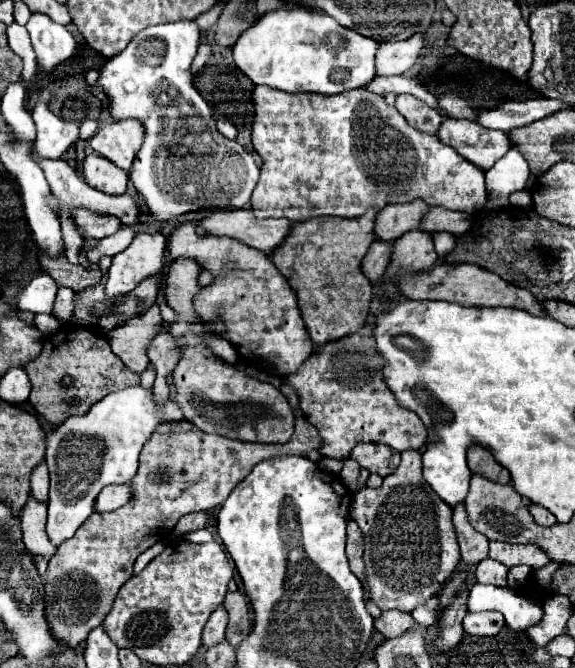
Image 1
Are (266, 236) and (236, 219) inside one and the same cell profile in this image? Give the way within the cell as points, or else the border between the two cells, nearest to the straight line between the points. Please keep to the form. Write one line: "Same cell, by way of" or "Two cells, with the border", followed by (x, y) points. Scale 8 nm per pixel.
Same cell, by way of (247, 232)

